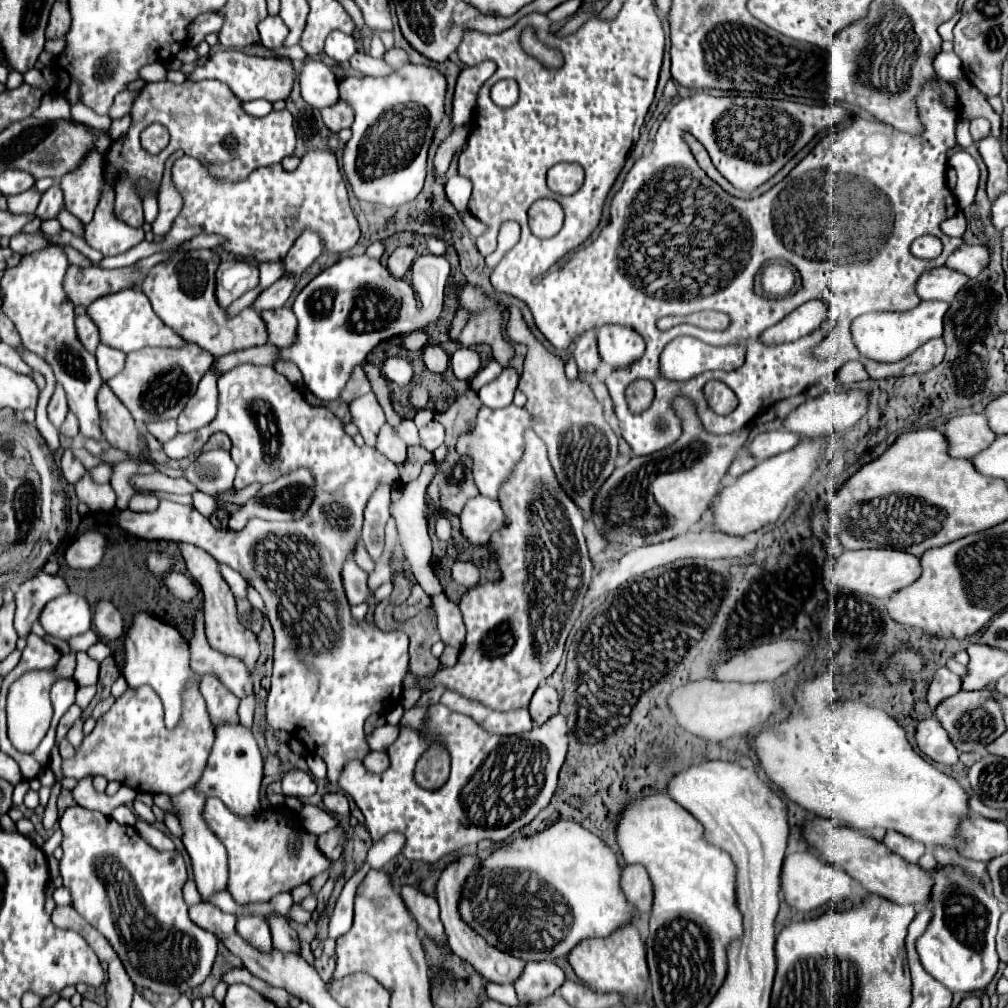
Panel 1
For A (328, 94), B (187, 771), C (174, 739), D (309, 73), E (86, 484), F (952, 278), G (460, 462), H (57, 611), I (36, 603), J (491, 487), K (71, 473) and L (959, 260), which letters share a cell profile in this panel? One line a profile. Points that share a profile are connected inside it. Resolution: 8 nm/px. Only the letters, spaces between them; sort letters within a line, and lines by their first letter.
A D
B C
E
F
G
H
I
J
K
L

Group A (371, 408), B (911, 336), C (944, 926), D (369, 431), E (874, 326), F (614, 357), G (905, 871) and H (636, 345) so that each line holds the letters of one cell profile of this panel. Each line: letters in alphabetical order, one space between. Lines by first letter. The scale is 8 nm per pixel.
A D
B E
C
F H
G

